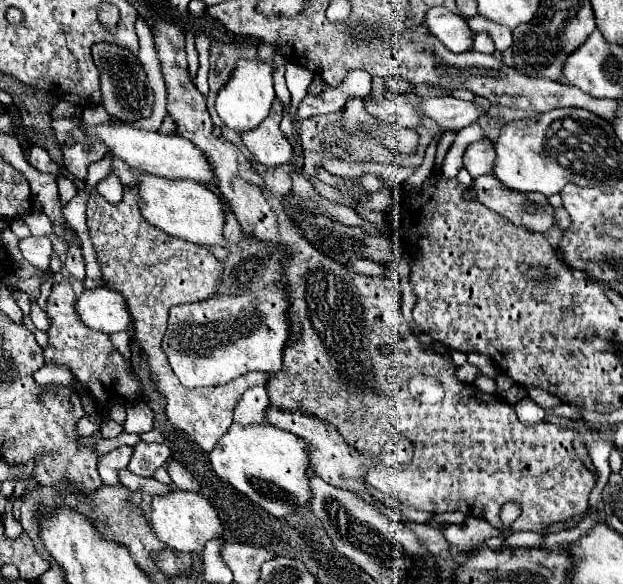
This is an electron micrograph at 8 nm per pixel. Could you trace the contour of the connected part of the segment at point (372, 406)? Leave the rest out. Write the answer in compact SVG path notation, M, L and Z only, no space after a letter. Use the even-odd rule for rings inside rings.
M162 18L154 22L154 38L168 90L168 112L176 122L178 134L192 140L192 144L206 152L208 160L214 164L218 188L236 212L236 218L240 218L244 232L274 244L286 244L290 252L282 280L288 284L292 336L284 348L282 370L268 382L270 404L280 410L304 412L332 422L342 432L344 440L348 440L348 444L368 454L378 454L388 440L388 434L408 436L416 446L412 462L402 464L400 468L374 468L366 474L366 480L376 490L416 510L430 510L438 514L460 510L466 512L466 516L488 520L494 528L506 534L520 530L544 534L548 526L556 522L568 522L574 516L582 516L588 506L588 494L594 486L594 474L574 452L574 430L554 424L522 426L508 402L494 394L484 394L480 388L458 380L454 360L436 354L430 344L424 344L416 338L412 324L402 316L400 310L402 288L398 292L398 276L388 278L358 274L352 268L318 252L306 238L302 238L300 230L284 210L284 200L268 192L262 176L252 168L252 162L232 142L212 136L214 124L206 110L206 98L190 82L184 52L184 32L170 20ZM384 328L394 328L394 354L384 352L380 344L380 334ZM420 374L422 378L432 378L432 384L422 382L424 390L412 394L408 382ZM510 500L522 504L522 514L514 524L504 526L500 520L500 508Z

